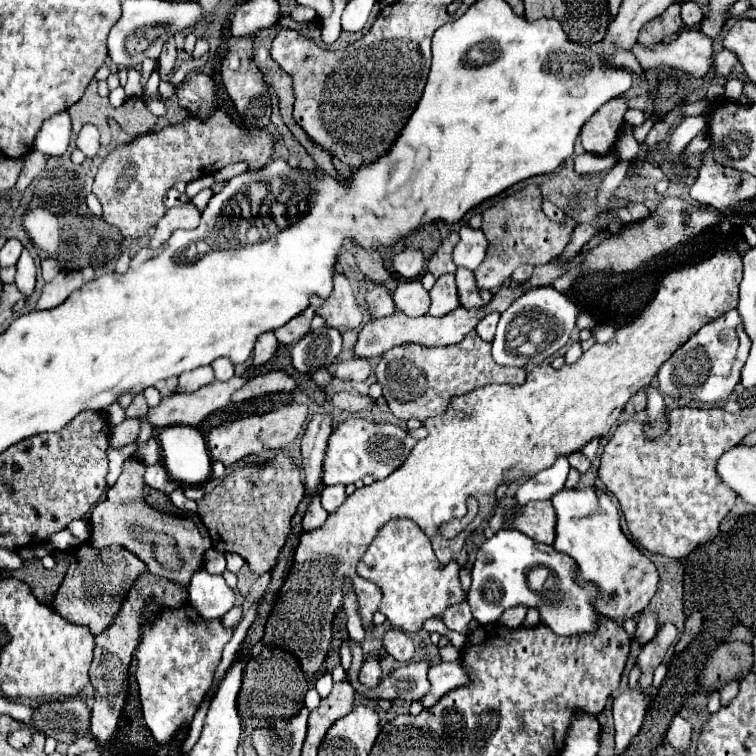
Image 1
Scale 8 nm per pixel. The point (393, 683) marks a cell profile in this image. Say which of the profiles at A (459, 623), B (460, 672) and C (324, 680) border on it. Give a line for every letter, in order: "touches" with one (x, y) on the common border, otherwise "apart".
A: apart
B: touches (430, 683)
C: apart

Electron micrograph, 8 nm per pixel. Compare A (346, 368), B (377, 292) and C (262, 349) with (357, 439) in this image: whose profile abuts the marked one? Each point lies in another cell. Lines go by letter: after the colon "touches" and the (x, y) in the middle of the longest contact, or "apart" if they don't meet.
A: apart
B: apart
C: apart

